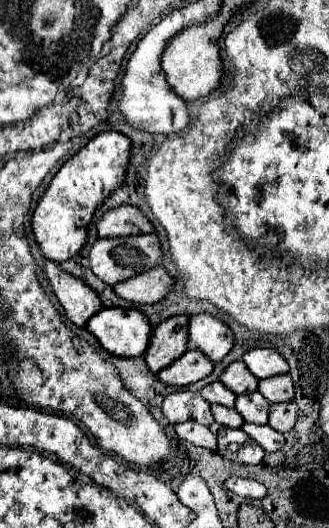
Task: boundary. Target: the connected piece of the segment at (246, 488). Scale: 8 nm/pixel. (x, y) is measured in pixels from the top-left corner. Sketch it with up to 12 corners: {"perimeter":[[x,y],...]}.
{"perimeter":[[228,478],[226,488],[244,498],[264,498],[264,484]]}

